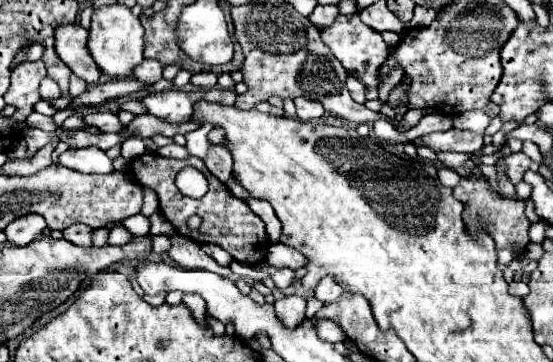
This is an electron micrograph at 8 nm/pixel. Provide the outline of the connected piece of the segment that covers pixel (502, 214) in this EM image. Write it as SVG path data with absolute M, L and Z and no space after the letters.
M461 178L461 182L453 188L453 196L465 206L463 210L463 222L469 234L489 234L495 240L495 248L501 254L507 254L505 258L501 258L503 264L509 264L511 258L509 256L519 256L525 252L527 244L529 244L529 226L531 222L525 216L525 202L521 200L513 200L513 198L503 198L503 196L495 196L489 192L489 184L487 180L469 180L469 178Z

